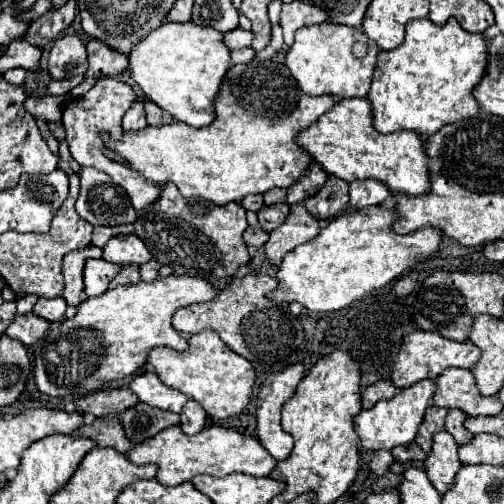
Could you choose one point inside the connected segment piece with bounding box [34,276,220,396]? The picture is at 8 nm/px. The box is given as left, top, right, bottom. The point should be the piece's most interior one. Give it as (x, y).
(109, 338)

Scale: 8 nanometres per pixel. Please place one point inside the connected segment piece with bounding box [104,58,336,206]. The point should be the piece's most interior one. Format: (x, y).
(250, 148)

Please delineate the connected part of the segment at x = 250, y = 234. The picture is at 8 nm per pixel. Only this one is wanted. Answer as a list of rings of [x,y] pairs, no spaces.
[[[248,226],[244,232],[244,242],[248,246],[264,246],[268,242],[268,232],[264,232],[260,226]]]

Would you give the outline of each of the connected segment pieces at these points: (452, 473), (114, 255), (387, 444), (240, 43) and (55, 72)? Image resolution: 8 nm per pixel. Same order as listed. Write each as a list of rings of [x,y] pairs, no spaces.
[[[446,430],[438,432],[434,436],[432,452],[426,458],[426,474],[428,474],[430,482],[436,486],[436,490],[440,490],[440,494],[444,494],[448,488],[452,488],[452,482],[454,482],[460,466],[462,466],[462,462],[458,460],[456,440]]]
[[[136,234],[114,236],[102,250],[102,258],[116,264],[146,264],[152,260],[150,250]]]
[[[420,380],[410,388],[404,388],[396,398],[378,402],[372,410],[362,410],[354,418],[354,430],[360,436],[360,446],[366,450],[392,450],[394,446],[408,446],[414,442],[420,424],[424,422],[424,414],[428,406],[432,406],[432,398],[436,392],[434,380]]]
[[[238,28],[236,32],[228,32],[224,34],[226,38],[226,46],[230,46],[230,50],[242,50],[242,48],[250,48],[252,44],[252,32],[246,32],[242,28]]]
[[[64,34],[56,38],[48,50],[48,74],[56,80],[82,76],[88,70],[86,46],[78,34]]]

